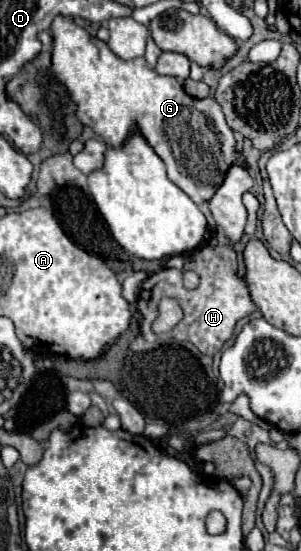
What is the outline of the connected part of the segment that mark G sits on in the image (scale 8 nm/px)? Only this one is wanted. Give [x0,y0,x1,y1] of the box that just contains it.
[50,16,236,204]

